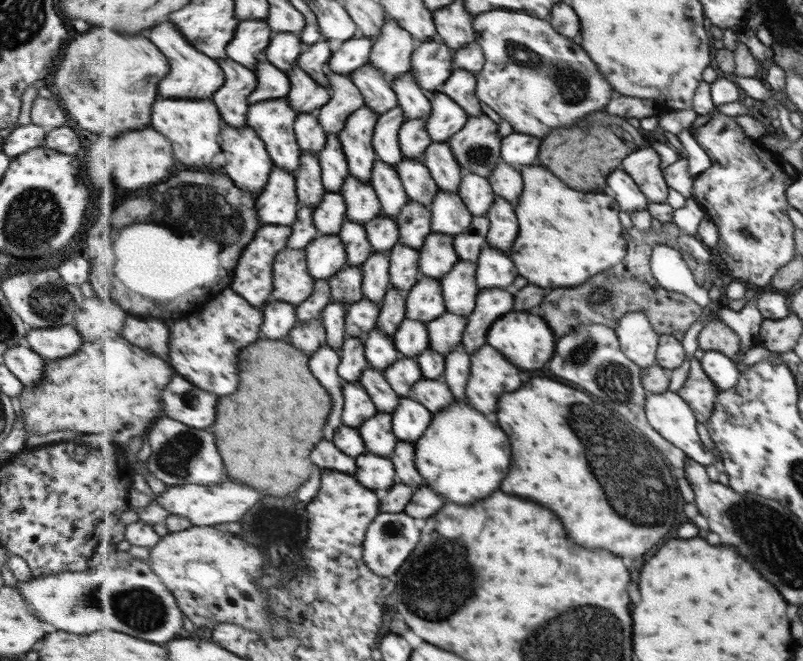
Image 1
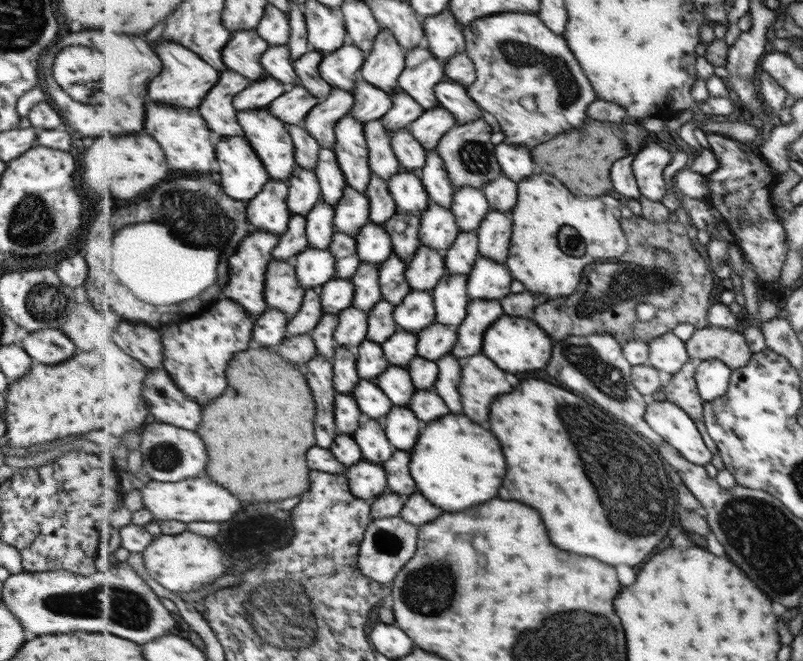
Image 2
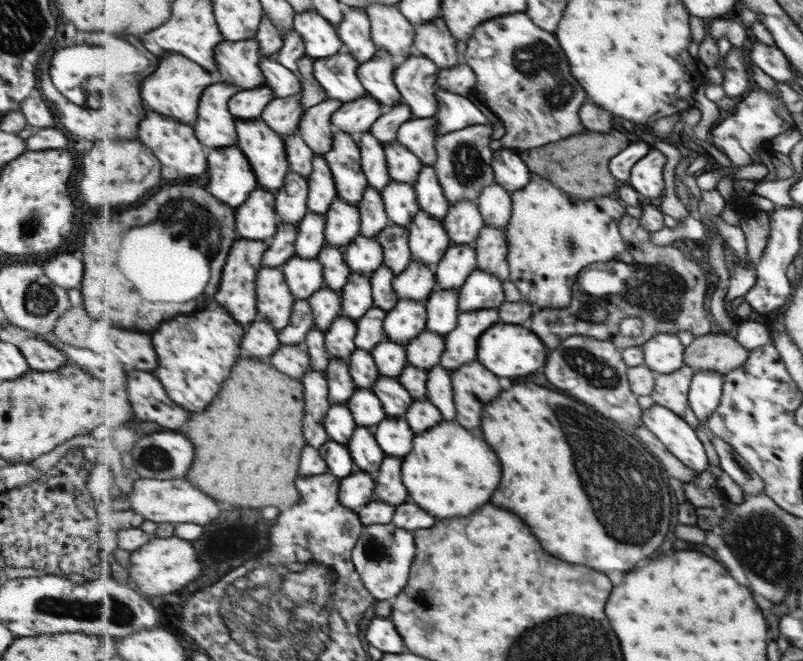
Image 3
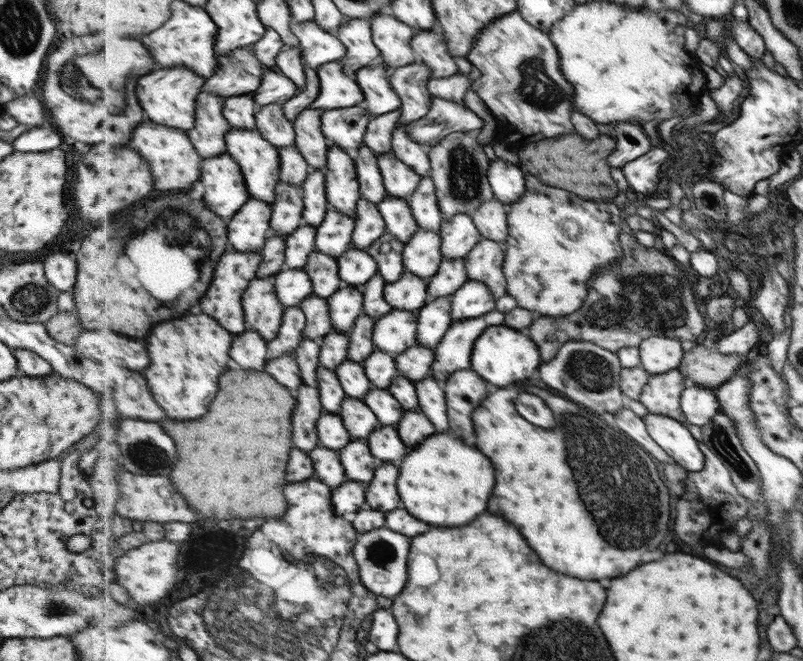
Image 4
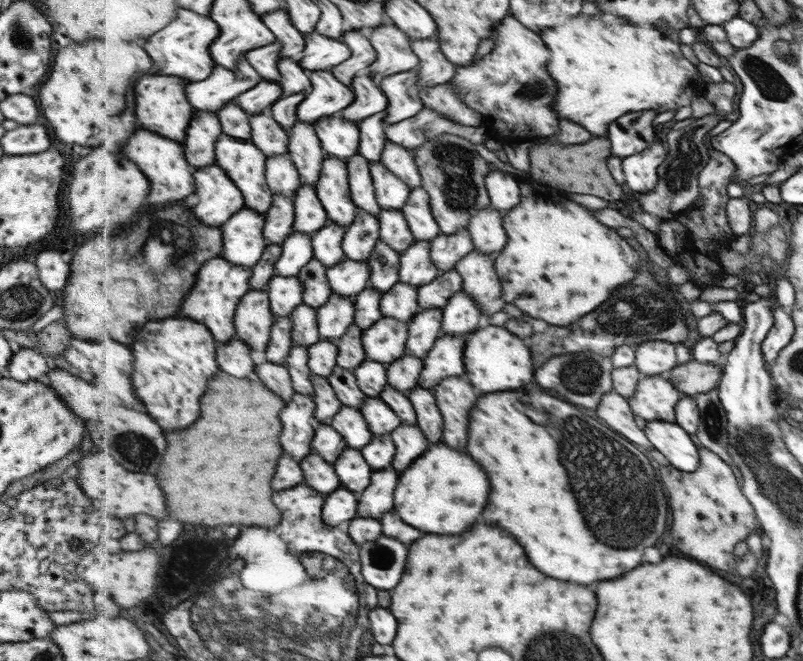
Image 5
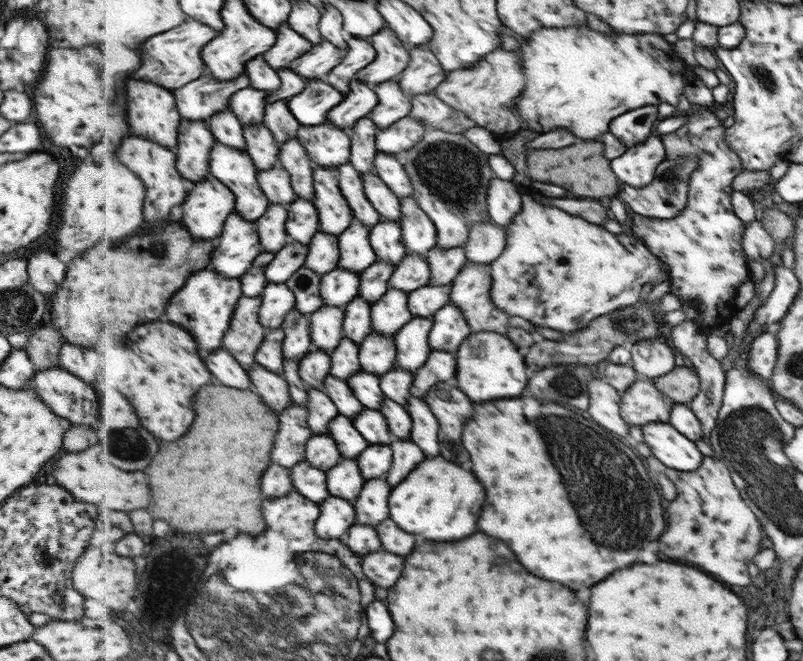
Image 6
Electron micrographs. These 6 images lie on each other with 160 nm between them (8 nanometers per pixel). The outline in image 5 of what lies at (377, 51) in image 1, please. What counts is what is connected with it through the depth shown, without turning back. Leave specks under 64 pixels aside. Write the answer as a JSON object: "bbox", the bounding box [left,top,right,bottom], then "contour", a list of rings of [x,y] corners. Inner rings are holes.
{"bbox":[340,72,389,123],"contour":[[[368,72],[362,74],[363,76],[355,78],[353,82],[353,88],[357,92],[355,102],[340,114],[345,120],[355,123],[384,112],[389,107],[389,98],[383,94],[380,86],[375,84],[375,80],[372,77],[369,78],[372,75]]]}

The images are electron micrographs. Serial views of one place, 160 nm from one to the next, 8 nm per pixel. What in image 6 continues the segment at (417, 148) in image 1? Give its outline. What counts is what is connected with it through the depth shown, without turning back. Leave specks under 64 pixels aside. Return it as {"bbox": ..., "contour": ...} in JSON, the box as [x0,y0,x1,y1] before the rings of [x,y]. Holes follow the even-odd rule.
{"bbox":[363,171,402,222],"contour":[[[376,171],[365,173],[363,176],[367,198],[381,213],[385,220],[397,222],[402,217],[402,200],[389,188],[389,185]]]}

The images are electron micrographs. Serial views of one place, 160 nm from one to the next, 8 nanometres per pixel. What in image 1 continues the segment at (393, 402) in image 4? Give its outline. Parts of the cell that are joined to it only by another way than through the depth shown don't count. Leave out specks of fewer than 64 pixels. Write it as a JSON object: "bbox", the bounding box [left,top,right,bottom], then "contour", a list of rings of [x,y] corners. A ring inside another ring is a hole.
{"bbox":[383,356,423,398],"contour":[[[403,356],[388,366],[383,374],[401,398],[414,398],[414,386],[423,379],[421,370],[417,358]]]}

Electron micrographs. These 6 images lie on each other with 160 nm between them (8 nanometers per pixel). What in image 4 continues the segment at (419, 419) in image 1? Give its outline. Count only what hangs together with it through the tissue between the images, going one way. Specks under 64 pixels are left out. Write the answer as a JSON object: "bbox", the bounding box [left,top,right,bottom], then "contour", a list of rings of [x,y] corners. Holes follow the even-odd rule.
{"bbox":[368,425,410,463],"contour":[[[396,425],[379,426],[370,433],[368,441],[372,453],[381,462],[399,463],[410,451]]]}

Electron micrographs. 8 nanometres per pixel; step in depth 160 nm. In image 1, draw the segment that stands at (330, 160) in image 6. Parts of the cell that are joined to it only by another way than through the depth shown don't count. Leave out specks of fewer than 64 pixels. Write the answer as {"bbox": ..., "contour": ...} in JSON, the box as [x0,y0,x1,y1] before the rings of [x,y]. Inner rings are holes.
{"bbox":[350,62,399,114],"contour":[[[369,62],[350,74],[350,78],[365,98],[365,106],[377,114],[386,114],[399,106],[398,98],[391,82],[384,72]]]}

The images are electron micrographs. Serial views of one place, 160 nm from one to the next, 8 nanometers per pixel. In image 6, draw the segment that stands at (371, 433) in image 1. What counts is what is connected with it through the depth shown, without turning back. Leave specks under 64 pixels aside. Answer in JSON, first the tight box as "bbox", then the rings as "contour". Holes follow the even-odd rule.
{"bbox":[327,459,366,501],"contour":[[[345,459],[327,471],[329,492],[334,497],[356,501],[364,489],[366,478],[358,459]]]}

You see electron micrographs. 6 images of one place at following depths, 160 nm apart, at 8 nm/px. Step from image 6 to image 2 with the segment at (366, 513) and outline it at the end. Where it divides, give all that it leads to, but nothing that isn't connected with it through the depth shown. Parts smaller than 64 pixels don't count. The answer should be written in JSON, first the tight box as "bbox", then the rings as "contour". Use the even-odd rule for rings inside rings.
{"bbox":[383,449,417,496],"contour":[[[397,449],[383,465],[389,476],[389,488],[403,496],[411,496],[417,490],[417,482],[411,476],[411,452]]]}

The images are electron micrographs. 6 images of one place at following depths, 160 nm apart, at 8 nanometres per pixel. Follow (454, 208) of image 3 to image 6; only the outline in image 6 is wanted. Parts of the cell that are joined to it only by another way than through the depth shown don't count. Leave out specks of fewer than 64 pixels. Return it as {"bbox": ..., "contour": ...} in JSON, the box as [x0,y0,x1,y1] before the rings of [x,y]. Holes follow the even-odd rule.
{"bbox":[426,245,467,285],"contour":[[[435,245],[426,255],[432,266],[431,284],[451,285],[467,264],[465,246],[444,249]]]}

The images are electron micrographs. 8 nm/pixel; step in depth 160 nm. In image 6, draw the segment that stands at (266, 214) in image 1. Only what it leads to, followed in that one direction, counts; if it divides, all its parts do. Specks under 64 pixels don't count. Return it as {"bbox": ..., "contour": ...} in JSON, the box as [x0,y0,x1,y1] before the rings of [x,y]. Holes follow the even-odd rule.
{"bbox":[209,212,265,278],"contour":[[[233,212],[217,241],[209,267],[227,278],[242,277],[265,251],[257,227],[254,222],[245,220],[243,215]]]}

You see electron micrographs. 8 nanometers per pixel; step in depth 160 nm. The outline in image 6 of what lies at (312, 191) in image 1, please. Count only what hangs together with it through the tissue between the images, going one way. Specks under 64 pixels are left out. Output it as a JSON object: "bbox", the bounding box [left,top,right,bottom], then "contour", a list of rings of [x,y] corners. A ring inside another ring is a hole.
{"bbox":[257,204,290,251],"contour":[[[271,204],[268,212],[260,218],[257,232],[265,251],[280,251],[290,241],[286,224],[289,207],[282,204]]]}

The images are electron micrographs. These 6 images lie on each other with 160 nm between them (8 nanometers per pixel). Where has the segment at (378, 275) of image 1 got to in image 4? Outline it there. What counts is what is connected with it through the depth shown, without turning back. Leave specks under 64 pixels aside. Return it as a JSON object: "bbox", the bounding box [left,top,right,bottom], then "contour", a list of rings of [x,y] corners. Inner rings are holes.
{"bbox":[328,285,364,334],"contour":[[[343,285],[333,296],[328,298],[331,318],[335,330],[351,334],[364,307],[364,291],[356,286]]]}

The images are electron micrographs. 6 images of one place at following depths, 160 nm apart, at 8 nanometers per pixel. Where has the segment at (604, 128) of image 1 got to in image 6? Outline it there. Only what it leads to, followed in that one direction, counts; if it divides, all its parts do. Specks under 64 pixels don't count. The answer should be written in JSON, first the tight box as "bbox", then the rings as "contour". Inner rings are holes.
{"bbox":[531,142,619,198],"contour":[[[583,142],[575,144],[563,150],[535,150],[531,152],[531,178],[541,182],[551,182],[557,186],[563,186],[571,192],[575,192],[575,198],[603,198],[603,196],[615,196],[619,192],[618,176],[611,170],[611,160],[603,156],[605,146],[603,142]]]}

